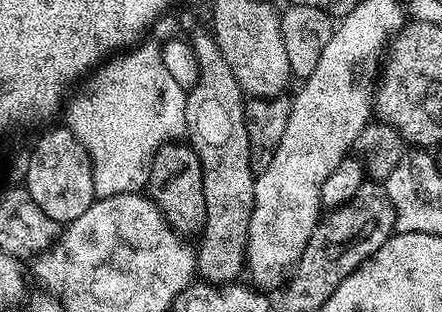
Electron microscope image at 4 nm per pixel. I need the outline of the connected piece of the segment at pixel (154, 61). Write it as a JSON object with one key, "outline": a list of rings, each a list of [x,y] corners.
{"outline":[[[157,41],[145,42],[107,58],[85,79],[87,82],[82,86],[82,94],[74,99],[71,97],[70,107],[69,102],[65,107],[66,118],[70,121],[67,122],[69,129],[73,130],[75,138],[85,148],[90,167],[94,169],[94,193],[98,198],[139,193],[147,185],[151,158],[157,154],[163,142],[171,141],[184,130],[187,91],[182,90],[172,76],[168,76],[161,45]]]}

